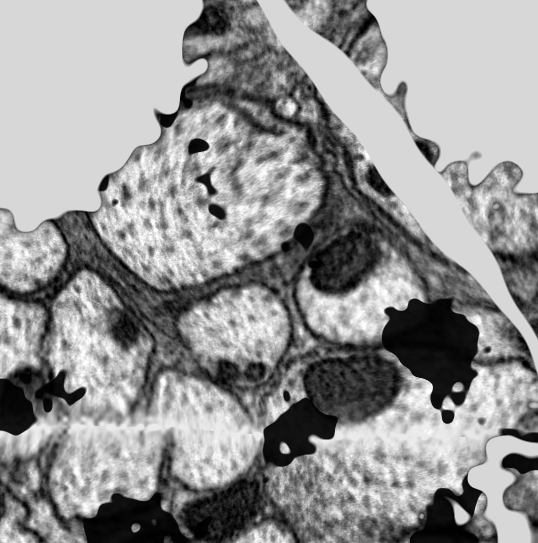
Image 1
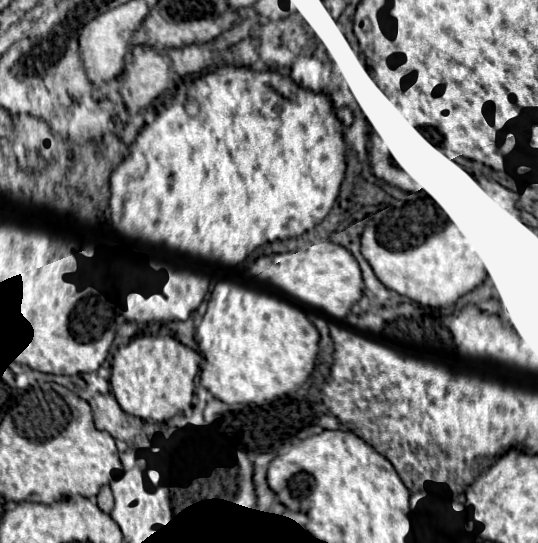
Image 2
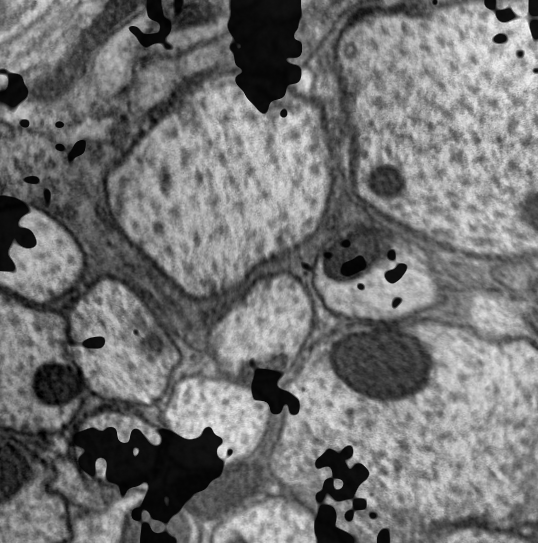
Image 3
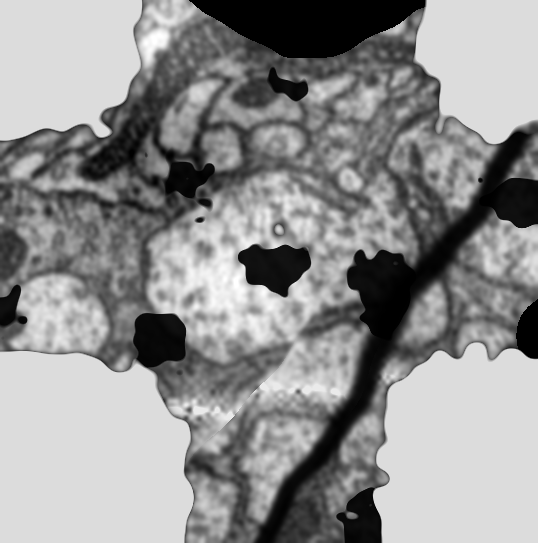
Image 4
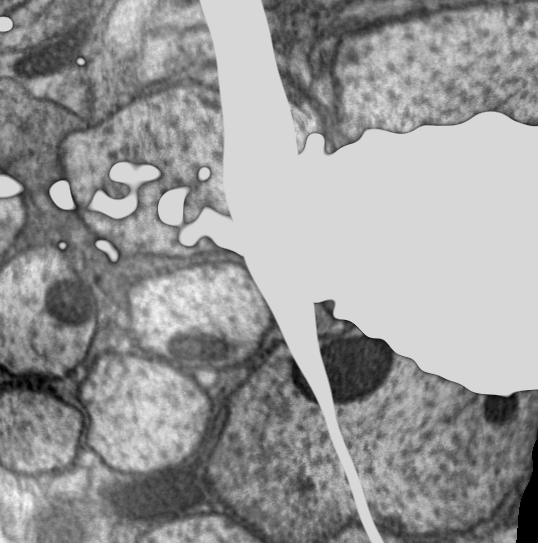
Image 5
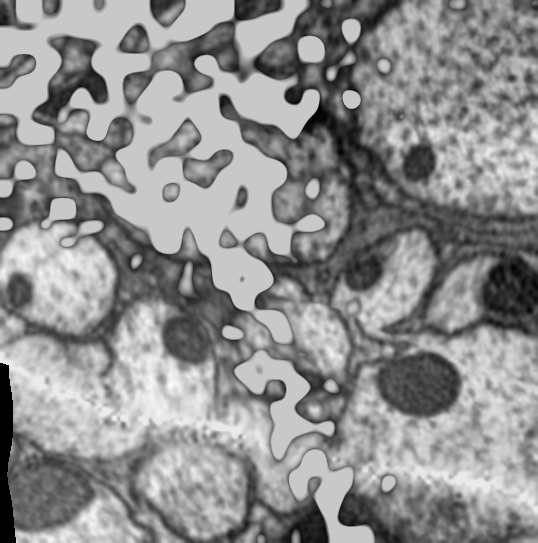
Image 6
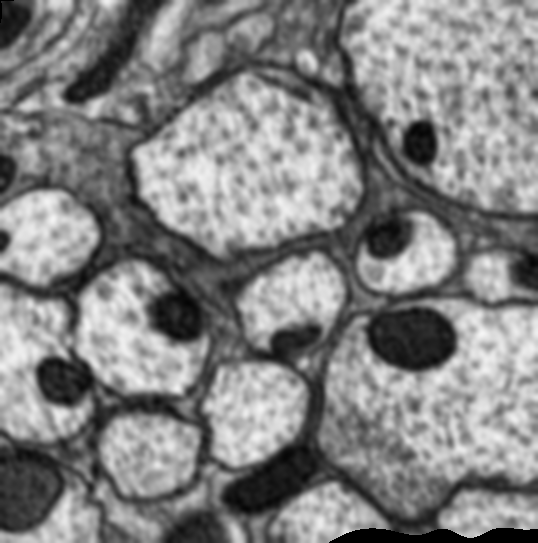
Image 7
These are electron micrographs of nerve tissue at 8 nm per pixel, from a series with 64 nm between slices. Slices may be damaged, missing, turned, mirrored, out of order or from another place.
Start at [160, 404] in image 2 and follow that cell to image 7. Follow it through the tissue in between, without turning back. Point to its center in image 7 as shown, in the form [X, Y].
[149, 455]

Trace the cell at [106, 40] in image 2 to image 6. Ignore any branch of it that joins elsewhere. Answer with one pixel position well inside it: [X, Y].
[166, 56]

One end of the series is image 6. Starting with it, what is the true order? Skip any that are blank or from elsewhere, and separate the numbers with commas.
6, 5, 7, 4, 1, 3, 2

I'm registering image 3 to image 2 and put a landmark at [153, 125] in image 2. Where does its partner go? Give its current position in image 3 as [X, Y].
[149, 133]

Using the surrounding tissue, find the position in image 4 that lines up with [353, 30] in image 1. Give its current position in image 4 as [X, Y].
[396, 124]

